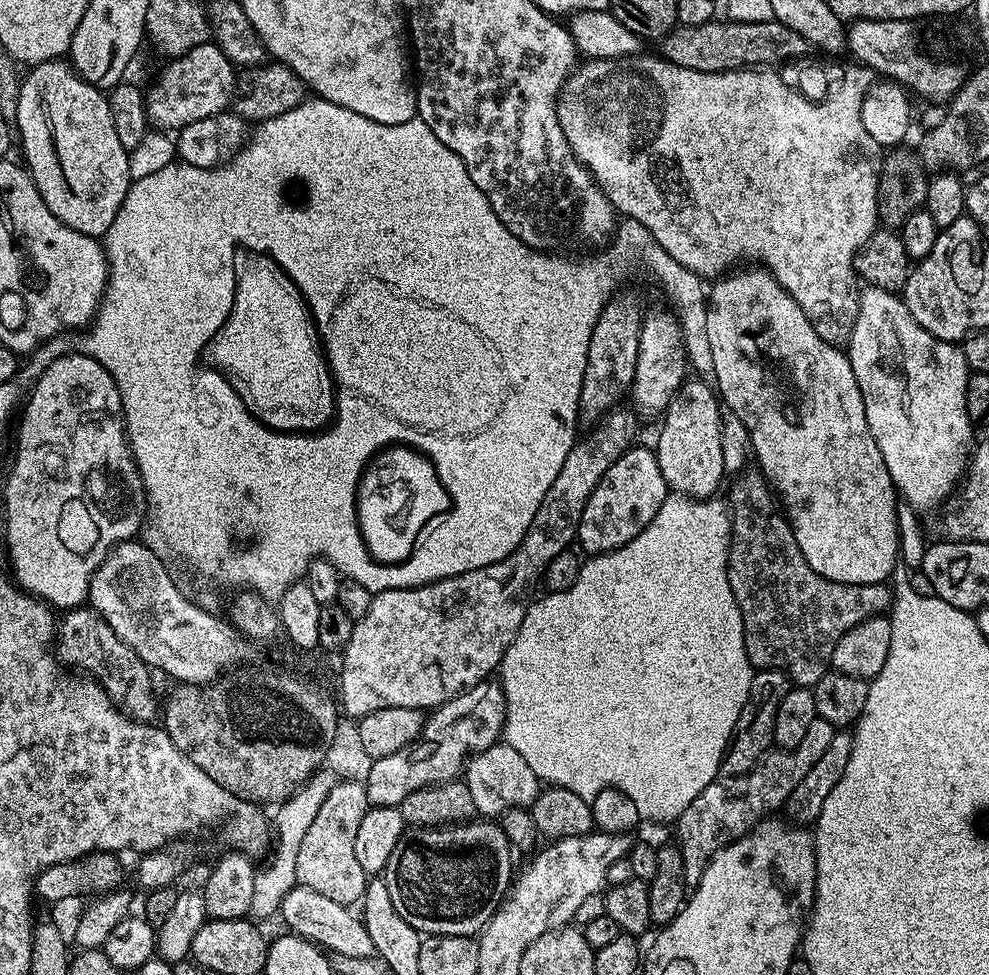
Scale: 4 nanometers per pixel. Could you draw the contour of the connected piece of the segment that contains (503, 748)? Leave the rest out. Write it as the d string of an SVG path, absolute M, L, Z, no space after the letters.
M507 742L491 744L490 747L469 755L462 773L462 780L468 785L470 798L476 806L477 813L484 818L496 818L513 810L531 809L542 791L542 782L534 774L534 770L530 770L530 766L526 766L526 758L522 758L518 754L518 750L514 750L514 746L510 746Z

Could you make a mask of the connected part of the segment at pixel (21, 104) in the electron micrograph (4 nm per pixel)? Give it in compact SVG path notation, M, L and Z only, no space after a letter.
M60 58L35 65L29 72L32 73L28 77L23 77L14 113L19 135L20 132L24 135L24 144L28 147L28 173L46 206L66 227L87 236L103 237L110 230L130 187L129 153L122 142L118 142L108 97L101 89L83 80L71 63Z

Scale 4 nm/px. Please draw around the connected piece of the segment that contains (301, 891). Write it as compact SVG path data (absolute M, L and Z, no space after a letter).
M295 886L282 897L278 916L292 927L289 929L295 935L303 936L329 953L371 957L370 934L366 934L363 919L352 911L349 905L334 902L334 898L326 898L326 894L318 894L307 886Z

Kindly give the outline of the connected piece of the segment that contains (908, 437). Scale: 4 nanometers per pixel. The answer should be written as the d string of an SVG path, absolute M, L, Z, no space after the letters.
M868 286L860 293L858 318L846 345L846 355L862 390L870 434L874 442L878 442L882 462L886 462L886 470L890 470L892 485L903 503L909 504L917 513L924 514L938 507L951 494L956 479L964 472L964 443L972 436L973 417L968 403L970 369L963 351L955 343L936 340L914 322L897 293Z

